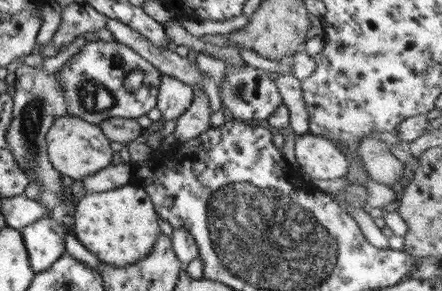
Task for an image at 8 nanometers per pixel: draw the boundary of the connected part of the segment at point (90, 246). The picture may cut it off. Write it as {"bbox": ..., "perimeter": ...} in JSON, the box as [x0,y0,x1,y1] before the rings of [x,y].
{"bbox":[72,182,161,266],"perimeter":[[[128,182],[104,192],[85,193],[77,202],[72,217],[74,236],[104,264],[126,266],[138,262],[150,252],[161,234],[159,220],[150,197],[137,185]]]}

